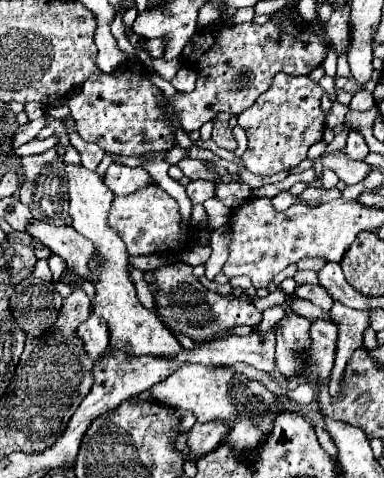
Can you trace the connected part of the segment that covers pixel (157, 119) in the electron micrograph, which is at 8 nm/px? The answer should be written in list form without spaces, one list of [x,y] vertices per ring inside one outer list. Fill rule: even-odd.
[[[128,60],[118,66],[118,70],[114,70],[112,74],[90,76],[82,84],[80,92],[68,98],[68,108],[72,118],[76,120],[76,130],[82,140],[96,142],[102,150],[110,154],[152,156],[152,160],[146,162],[144,168],[148,170],[150,178],[178,202],[182,226],[190,226],[192,202],[186,196],[186,188],[178,180],[168,176],[168,164],[164,162],[164,154],[174,146],[174,126],[172,122],[166,124],[162,112],[158,112],[158,88],[150,82],[150,76],[140,62]]]

